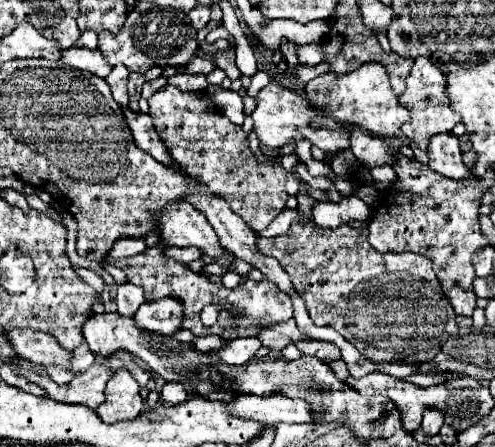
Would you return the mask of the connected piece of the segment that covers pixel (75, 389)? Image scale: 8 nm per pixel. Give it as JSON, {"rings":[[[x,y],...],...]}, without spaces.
{"rings":[[[92,364],[86,372],[76,374],[70,384],[56,384],[48,376],[42,376],[35,372],[28,372],[18,368],[18,374],[22,374],[31,382],[44,388],[48,396],[56,402],[65,404],[84,404],[88,408],[98,408],[104,402],[104,388],[106,382],[112,376],[112,368],[108,364]]]}

